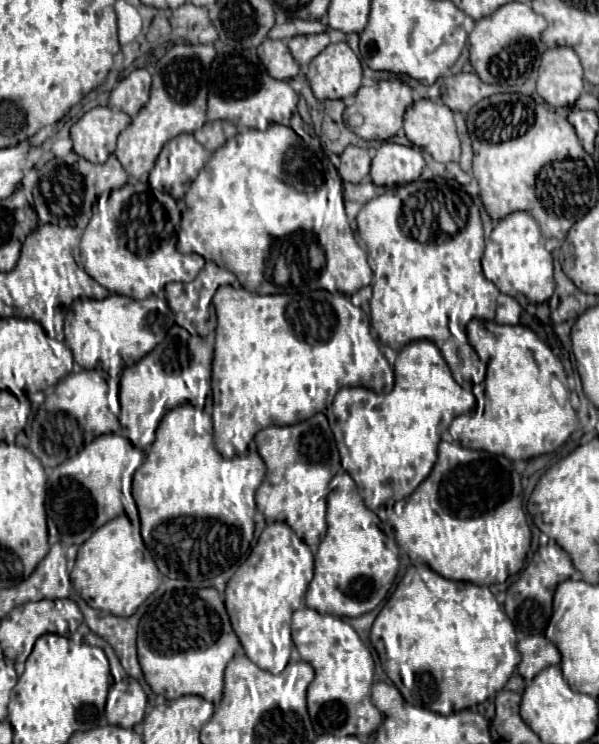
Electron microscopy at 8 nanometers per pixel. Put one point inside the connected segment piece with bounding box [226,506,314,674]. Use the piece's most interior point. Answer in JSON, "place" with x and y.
{"place":[265,591]}

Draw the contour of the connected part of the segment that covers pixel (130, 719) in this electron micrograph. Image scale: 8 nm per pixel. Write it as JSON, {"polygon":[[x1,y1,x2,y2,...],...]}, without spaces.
{"polygon":[[124,678,120,684,110,685,105,713,109,724,132,728,142,722,146,712,146,694,133,678]]}

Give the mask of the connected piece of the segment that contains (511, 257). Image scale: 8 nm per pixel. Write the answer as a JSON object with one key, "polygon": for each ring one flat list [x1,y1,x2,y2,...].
{"polygon":[[514,212,502,218,490,234,482,256,484,276,496,284,502,294,512,296,520,306,550,300,556,284,552,278,552,254,544,246,544,236,528,212]]}

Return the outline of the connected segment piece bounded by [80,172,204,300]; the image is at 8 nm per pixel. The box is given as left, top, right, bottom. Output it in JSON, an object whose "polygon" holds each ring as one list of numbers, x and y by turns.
{"polygon":[[150,172,142,174,140,178,134,178,128,174,128,182,122,188,103,193,92,207,92,218,80,242,80,256,82,256,85,271,110,292,130,296,136,300,142,300,150,294,160,292,168,282,192,282,204,266,204,262,186,262,186,255,176,250,180,212,176,208,176,218,168,212,168,208,160,202,160,190,150,188,149,174]]}

